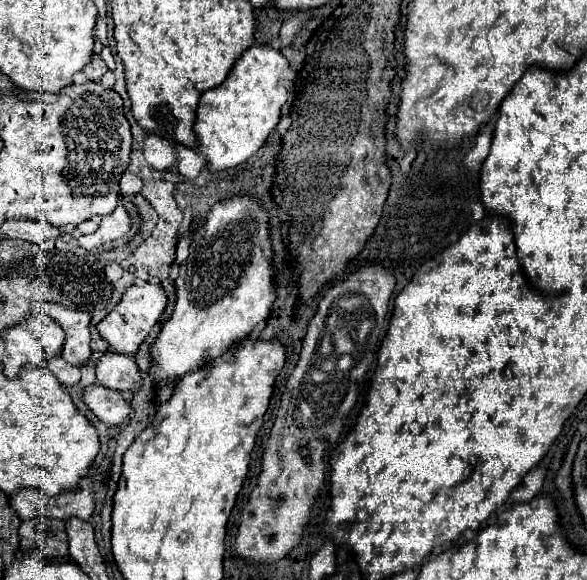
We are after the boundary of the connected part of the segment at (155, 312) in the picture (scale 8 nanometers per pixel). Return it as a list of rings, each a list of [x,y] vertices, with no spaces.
[[[145,282],[143,286],[133,284],[123,292],[121,302],[97,324],[97,332],[109,342],[109,348],[113,352],[133,356],[137,352],[139,344],[149,334],[149,330],[161,320],[165,306],[167,306],[167,296],[165,296],[165,290],[161,284],[151,284],[151,282]]]

